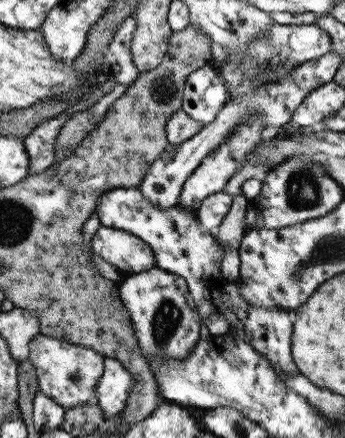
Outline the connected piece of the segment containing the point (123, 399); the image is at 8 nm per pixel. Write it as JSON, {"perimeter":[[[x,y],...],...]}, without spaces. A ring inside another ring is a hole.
{"perimeter":[[[105,358],[104,371],[97,389],[96,403],[106,418],[123,412],[133,389],[133,376],[118,359]]]}

